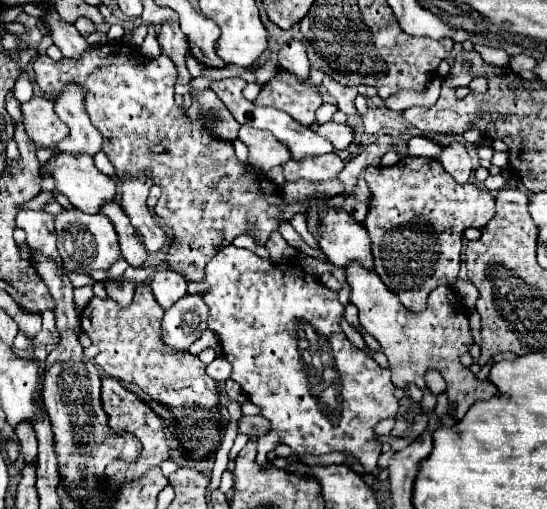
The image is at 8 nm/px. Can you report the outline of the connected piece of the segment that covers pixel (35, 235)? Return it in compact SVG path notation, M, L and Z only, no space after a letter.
M22 209L16 215L16 225L26 231L26 243L30 249L42 251L46 257L52 257L56 263L60 263L52 219L54 217L46 211Z

